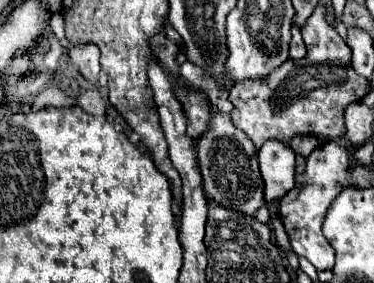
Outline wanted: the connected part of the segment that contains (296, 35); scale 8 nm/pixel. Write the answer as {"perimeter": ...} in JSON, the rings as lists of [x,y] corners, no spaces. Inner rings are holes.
{"perimeter":[[[293,26],[293,38],[289,44],[289,58],[291,60],[301,60],[305,56],[305,48],[303,48],[303,38],[301,38],[301,30],[297,26]]]}

